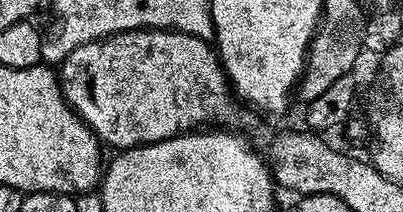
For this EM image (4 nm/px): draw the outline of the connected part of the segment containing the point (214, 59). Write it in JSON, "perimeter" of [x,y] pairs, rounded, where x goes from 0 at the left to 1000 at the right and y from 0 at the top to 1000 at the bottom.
{"perimeter":[[[345,132],[337,151],[211,198],[211,217],[191,217],[191,236],[156,278],[141,354],[166,495],[236,618],[236,646],[268,703],[347,698],[355,679],[387,679],[457,623],[561,590],[553,580],[581,538],[588,495],[536,231],[486,170],[402,132]]]}

